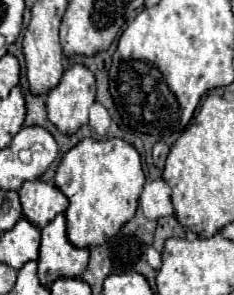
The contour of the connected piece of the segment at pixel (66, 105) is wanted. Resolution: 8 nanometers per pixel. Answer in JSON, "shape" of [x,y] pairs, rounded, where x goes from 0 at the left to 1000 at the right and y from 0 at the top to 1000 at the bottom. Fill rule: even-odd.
{"shape":[[[312,220],[278,241],[252,288],[201,315],[209,410],[261,451],[321,458],[372,417],[372,383],[397,349],[406,254],[355,220]]]}

